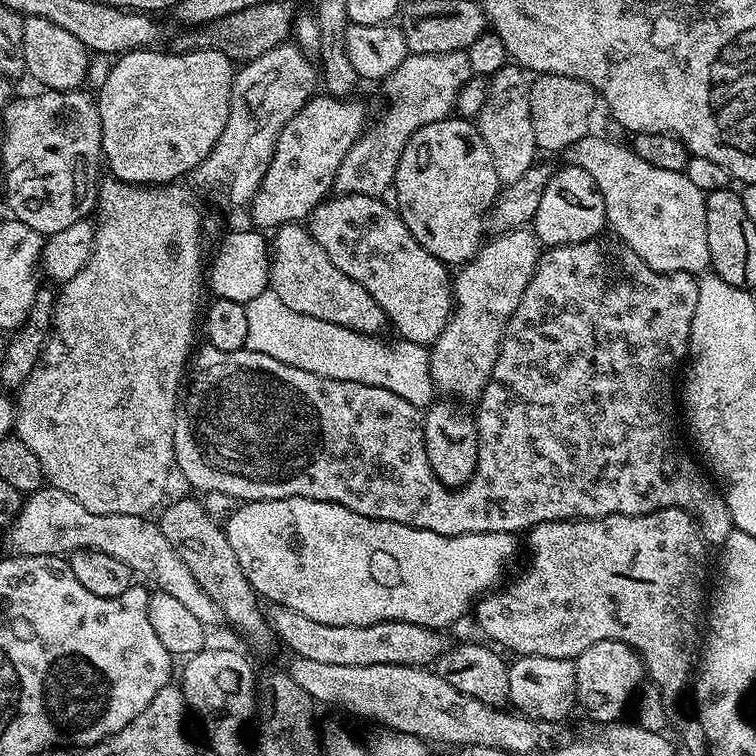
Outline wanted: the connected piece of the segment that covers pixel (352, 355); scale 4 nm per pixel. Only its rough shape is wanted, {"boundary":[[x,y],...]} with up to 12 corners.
{"boundary":[[244,308],[245,347],[320,377],[435,401],[429,351],[291,309]]}

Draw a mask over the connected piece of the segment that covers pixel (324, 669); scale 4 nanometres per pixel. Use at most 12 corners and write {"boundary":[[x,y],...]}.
{"boundary":[[326,666],[288,676],[432,746],[512,753],[537,721],[454,690],[428,666]]}

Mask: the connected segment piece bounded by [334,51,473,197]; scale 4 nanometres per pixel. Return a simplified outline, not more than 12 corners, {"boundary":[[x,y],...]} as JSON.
{"boundary":[[467,51],[410,54],[392,105],[342,158],[335,189],[383,197],[406,142],[449,119]]}

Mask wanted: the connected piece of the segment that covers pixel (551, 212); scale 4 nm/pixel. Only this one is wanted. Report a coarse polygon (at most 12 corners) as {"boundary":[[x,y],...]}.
{"boundary":[[575,166],[553,171],[534,221],[541,245],[595,240],[604,200]]}

